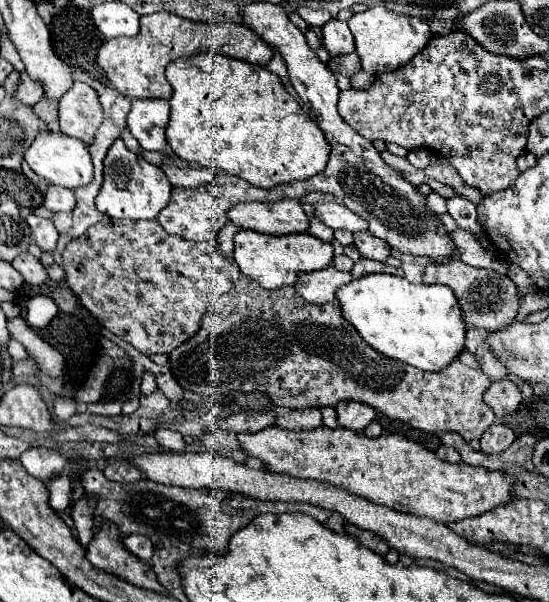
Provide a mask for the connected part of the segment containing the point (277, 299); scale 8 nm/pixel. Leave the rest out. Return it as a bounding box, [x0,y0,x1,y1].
[170,276,494,442]

